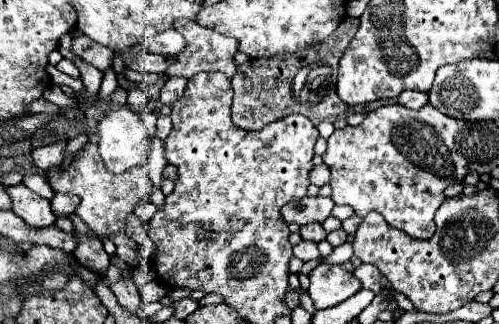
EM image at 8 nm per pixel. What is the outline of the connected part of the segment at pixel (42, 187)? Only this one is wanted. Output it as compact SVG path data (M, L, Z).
M32 174L32 176L24 176L22 180L30 190L34 190L36 194L42 194L44 198L52 198L54 196L54 190L48 186L48 180L46 180L45 174Z

